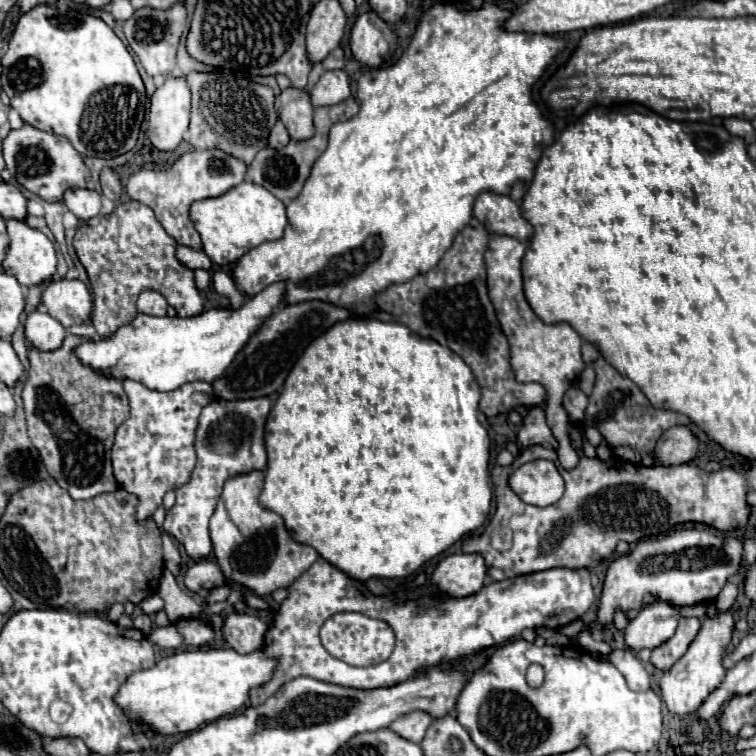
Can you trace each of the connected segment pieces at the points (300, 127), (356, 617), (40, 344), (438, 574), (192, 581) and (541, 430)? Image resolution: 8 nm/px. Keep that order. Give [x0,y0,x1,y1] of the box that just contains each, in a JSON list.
[[276,90,314,140],[320,612,394,666],[26,310,66,352],[432,554,488,598],[184,560,224,592],[518,406,558,448]]

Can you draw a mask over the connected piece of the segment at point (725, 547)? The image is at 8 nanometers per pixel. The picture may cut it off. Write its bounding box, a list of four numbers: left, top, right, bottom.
[598,528,744,624]

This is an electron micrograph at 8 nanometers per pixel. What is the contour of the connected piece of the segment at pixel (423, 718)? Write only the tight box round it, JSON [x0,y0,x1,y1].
[390,712,434,744]

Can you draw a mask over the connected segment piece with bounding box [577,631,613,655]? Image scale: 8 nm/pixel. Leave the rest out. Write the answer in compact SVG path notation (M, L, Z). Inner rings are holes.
M582 631L577 635L578 643L590 653L600 653L602 655L609 654L613 649L605 642L597 642L590 633Z

